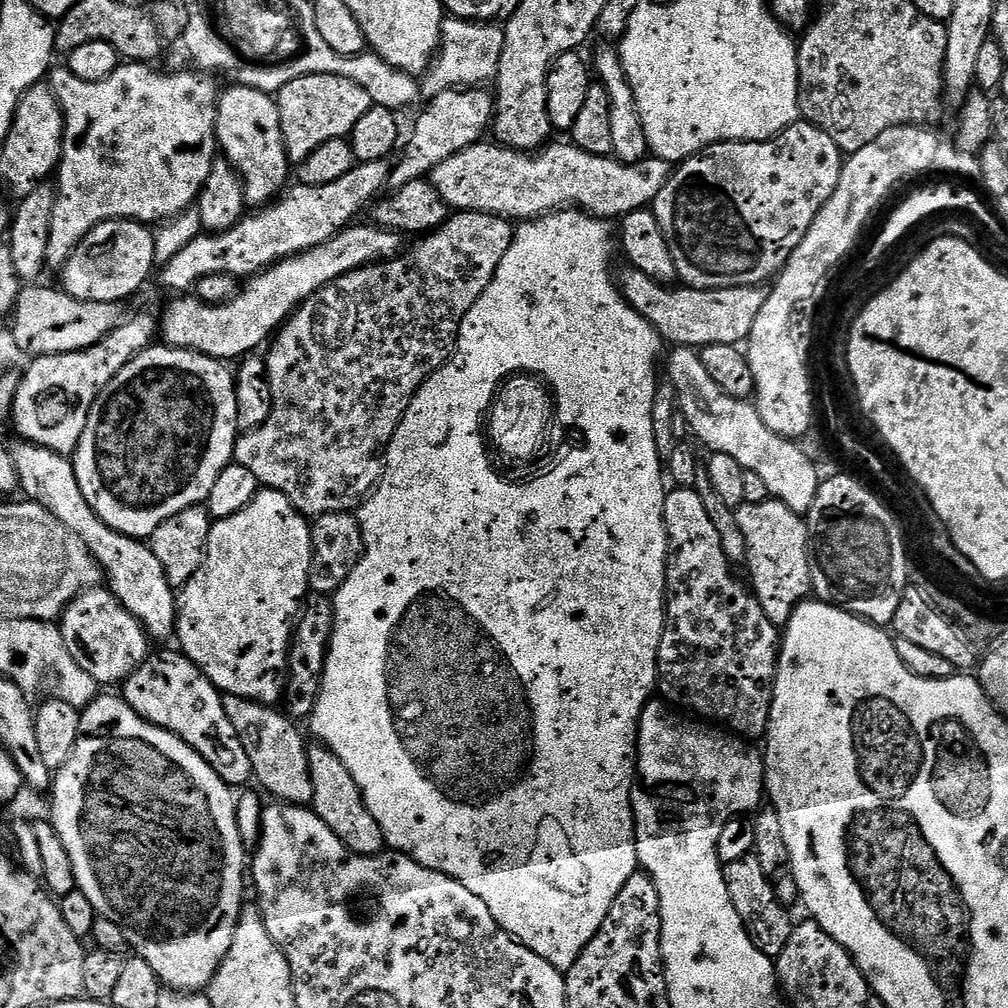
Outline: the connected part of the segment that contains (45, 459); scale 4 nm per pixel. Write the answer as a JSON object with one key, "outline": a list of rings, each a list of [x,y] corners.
{"outline":[[[17,439],[15,443],[11,449],[20,479],[19,491],[25,492],[31,503],[54,514],[58,522],[74,530],[74,534],[86,542],[90,554],[100,563],[107,587],[122,602],[122,606],[138,618],[153,641],[171,641],[176,634],[178,596],[166,578],[166,570],[162,570],[162,562],[154,558],[151,547],[143,539],[115,532],[106,526],[106,522],[102,522],[102,518],[98,518],[98,514],[94,514],[86,498],[82,498],[76,471],[69,457],[59,456],[48,448],[39,448],[37,444],[29,444],[27,440]]]}

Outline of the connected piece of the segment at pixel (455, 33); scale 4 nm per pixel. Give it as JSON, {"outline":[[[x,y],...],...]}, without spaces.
{"outline":[[[445,19],[440,31],[440,51],[436,53],[423,81],[423,91],[435,94],[449,92],[451,88],[480,88],[491,85],[498,74],[503,45],[504,30],[499,23]]]}

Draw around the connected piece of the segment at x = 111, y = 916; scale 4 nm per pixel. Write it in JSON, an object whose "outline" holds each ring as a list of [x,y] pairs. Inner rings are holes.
{"outline":[[[107,694],[97,696],[91,706],[81,711],[80,741],[76,744],[72,757],[55,773],[50,789],[50,797],[52,796],[50,823],[56,827],[58,838],[62,838],[66,854],[70,854],[78,891],[86,894],[86,898],[90,898],[97,914],[122,926],[129,949],[146,962],[150,962],[150,967],[154,969],[154,974],[158,974],[165,989],[172,989],[181,994],[199,993],[212,983],[234,942],[236,927],[240,921],[240,910],[246,903],[244,897],[246,845],[238,830],[237,797],[232,796],[232,792],[230,785],[193,748],[186,746],[186,742],[134,714],[134,710],[119,695],[107,696]]]}

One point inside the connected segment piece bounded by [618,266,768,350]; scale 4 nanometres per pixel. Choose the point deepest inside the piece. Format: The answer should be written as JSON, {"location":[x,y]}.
{"location":[688,317]}

